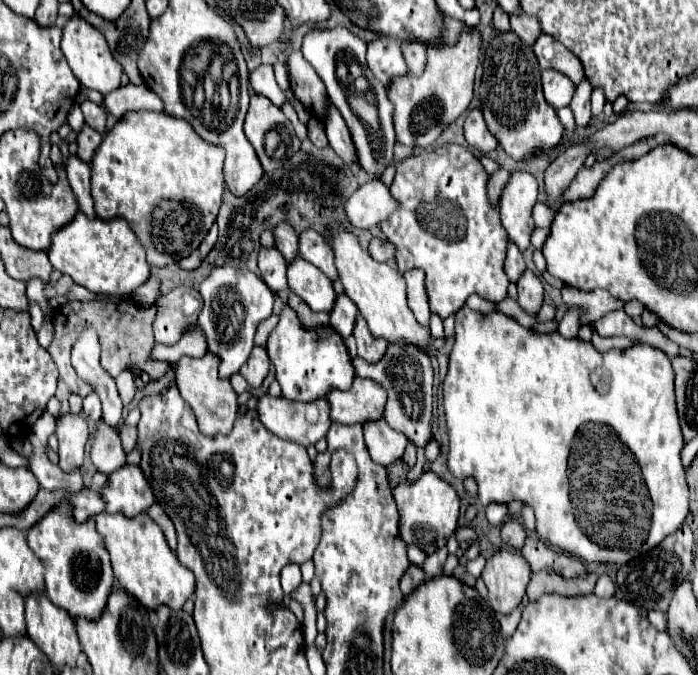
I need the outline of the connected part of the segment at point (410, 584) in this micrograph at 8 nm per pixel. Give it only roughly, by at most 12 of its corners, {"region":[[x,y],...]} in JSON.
{"region":[[410,563],[400,579],[400,589],[408,595],[424,581],[424,569]]}

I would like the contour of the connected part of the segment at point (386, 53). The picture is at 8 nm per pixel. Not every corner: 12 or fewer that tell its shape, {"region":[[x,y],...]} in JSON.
{"region":[[370,41],[368,69],[384,85],[408,71],[400,41]]}

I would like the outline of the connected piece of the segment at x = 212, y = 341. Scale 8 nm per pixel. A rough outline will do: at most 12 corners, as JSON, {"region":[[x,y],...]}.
{"region":[[214,269],[198,287],[220,377],[246,363],[274,295],[248,269]]}

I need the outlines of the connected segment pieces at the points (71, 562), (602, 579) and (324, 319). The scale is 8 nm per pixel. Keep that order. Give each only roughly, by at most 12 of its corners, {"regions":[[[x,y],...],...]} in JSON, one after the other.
{"regions":[[[62,499],[28,529],[46,595],[98,619],[114,585],[94,517]],[[607,574],[601,575],[594,594],[601,598],[615,595],[616,584]],[[298,295],[288,305],[300,315],[302,325],[316,329],[328,325],[330,313],[312,311]]]}

